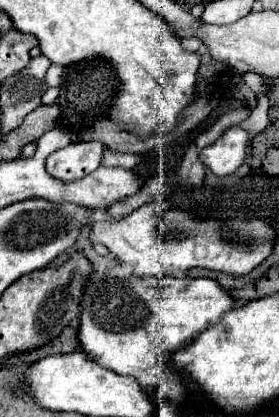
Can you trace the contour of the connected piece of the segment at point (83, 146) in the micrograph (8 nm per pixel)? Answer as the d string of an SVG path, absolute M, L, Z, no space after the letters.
M77 141L51 153L45 159L45 169L49 175L63 183L83 179L101 165L103 145L97 141Z

